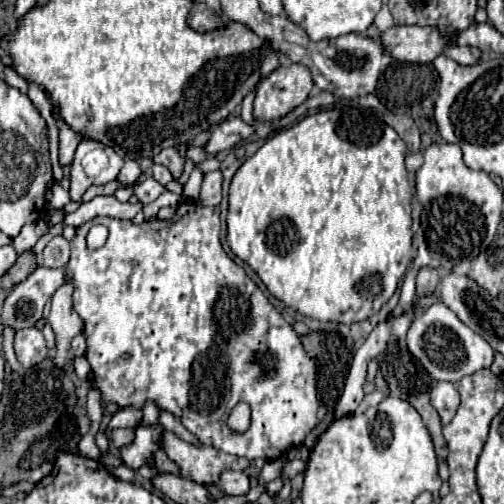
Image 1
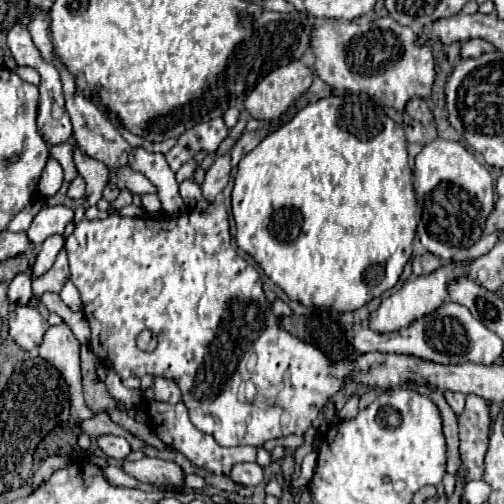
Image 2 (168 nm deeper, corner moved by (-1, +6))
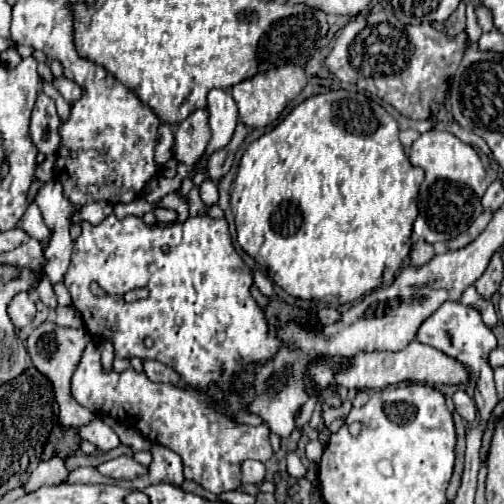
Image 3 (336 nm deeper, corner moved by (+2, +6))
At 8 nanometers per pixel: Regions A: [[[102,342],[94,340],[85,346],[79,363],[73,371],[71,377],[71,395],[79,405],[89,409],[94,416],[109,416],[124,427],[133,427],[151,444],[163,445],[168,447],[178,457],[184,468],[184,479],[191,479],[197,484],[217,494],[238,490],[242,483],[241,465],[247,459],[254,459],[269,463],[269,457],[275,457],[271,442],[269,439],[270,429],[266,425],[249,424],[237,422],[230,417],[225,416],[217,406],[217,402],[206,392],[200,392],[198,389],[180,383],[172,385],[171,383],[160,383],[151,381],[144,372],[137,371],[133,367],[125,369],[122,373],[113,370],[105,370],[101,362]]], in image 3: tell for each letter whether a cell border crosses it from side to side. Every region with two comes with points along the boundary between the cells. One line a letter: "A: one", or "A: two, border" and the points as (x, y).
A: one

